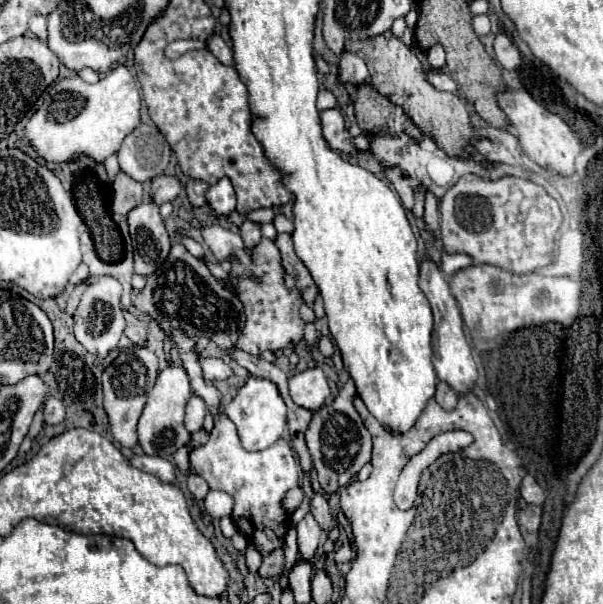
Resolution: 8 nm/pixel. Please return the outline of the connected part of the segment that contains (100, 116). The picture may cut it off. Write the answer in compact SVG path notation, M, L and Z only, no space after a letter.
M117 65L95 85L81 81L79 75L55 81L43 95L41 107L29 119L25 127L25 137L29 145L39 153L39 157L43 157L47 163L71 163L79 155L85 155L95 163L105 163L105 159L117 153L123 139L139 125L141 125L141 95L137 89L137 81L125 65Z

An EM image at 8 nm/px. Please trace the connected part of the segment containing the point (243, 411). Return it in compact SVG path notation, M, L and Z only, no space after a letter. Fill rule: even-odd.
M251 377L235 395L235 399L225 407L225 415L235 423L241 445L245 451L263 451L271 447L285 429L285 403L277 387L267 379Z

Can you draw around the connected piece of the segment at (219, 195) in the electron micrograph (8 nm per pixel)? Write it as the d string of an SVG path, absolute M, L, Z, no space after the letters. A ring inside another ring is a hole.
M223 177L215 185L211 185L205 197L207 197L209 213L213 217L231 215L235 211L235 191L233 191L233 185L227 177Z

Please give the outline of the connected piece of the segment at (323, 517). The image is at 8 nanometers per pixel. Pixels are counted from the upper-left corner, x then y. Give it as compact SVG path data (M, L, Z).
M315 491L313 499L311 499L311 505L309 505L309 513L313 513L313 517L317 519L317 523L329 531L331 529L331 509L329 509L329 503L327 499Z

